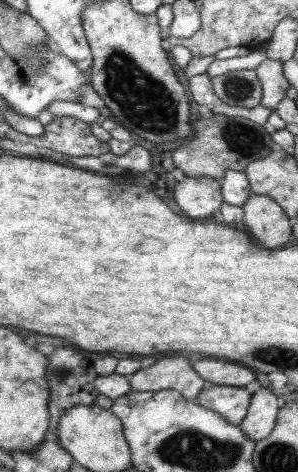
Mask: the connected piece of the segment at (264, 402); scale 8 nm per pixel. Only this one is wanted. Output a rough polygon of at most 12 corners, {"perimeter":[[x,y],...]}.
{"perimeter":[[261,387],[240,429],[255,443],[275,426],[279,392]]}

